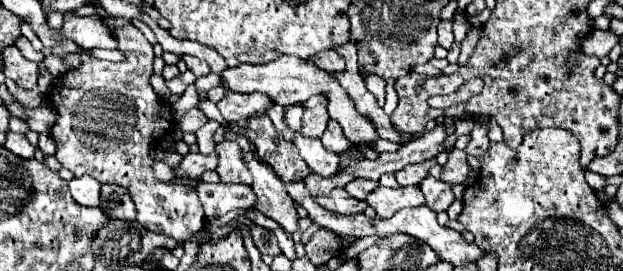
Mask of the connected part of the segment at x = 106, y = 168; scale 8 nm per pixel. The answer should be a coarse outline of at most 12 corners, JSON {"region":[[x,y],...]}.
{"region":[[112,28],[122,62],[80,52],[50,92],[56,160],[128,188],[136,220],[182,242],[206,222],[148,150],[174,124],[152,44]]}

